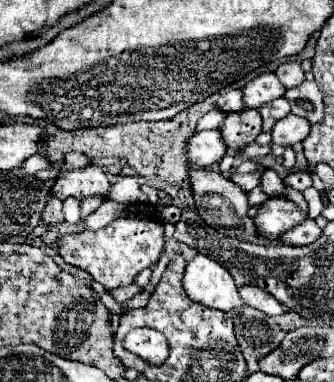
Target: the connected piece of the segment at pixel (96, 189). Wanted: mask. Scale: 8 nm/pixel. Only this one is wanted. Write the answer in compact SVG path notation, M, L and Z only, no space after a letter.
M90 165L86 169L70 169L56 179L52 187L52 195L58 197L60 201L68 197L76 197L80 201L88 197L108 199L110 181L108 181L108 175L96 165Z

